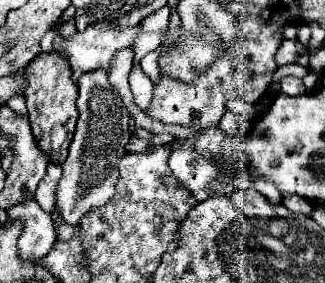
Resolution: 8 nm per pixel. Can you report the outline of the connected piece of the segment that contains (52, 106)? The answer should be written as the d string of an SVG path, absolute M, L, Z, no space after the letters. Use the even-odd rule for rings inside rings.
M41 52L27 66L27 92L23 92L23 96L27 100L31 130L33 130L33 136L37 140L39 148L43 152L47 152L51 156L51 162L55 162L55 164L63 164L63 160L67 158L67 148L71 144L71 136L73 136L77 116L79 116L79 110L75 106L79 90L71 78L71 74L73 72L71 72L71 66L67 64L67 56L57 54L57 52ZM55 124L65 124L69 130L69 136L67 136L65 144L61 146L61 150L51 148L51 128Z

